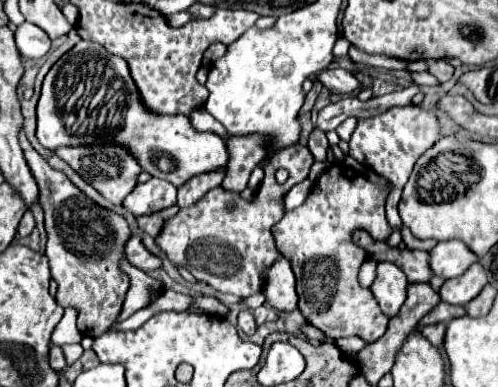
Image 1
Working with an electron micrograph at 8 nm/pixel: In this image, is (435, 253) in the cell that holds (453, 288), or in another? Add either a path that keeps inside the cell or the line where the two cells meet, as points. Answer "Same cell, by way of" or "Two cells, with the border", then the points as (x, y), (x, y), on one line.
Two cells, with the border (446, 280), (459, 277), (460, 275), (462, 275), (462, 273), (466, 272), (466, 269), (468, 269), (468, 267), (470, 267), (472, 263), (478, 261)

